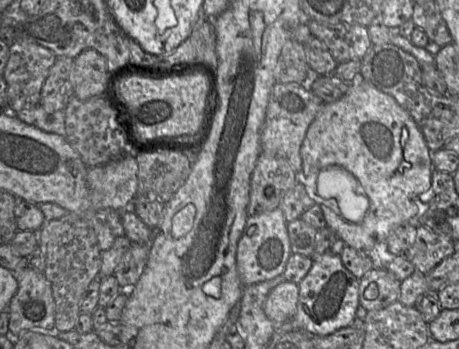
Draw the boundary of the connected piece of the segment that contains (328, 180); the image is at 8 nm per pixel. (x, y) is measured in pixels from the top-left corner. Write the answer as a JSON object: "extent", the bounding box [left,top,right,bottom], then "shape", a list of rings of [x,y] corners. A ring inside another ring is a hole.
{"extent":[300,81,433,251],"shape":[[[366,81],[351,82],[347,93],[335,102],[324,103],[317,116],[310,124],[306,136],[301,145],[300,154],[303,161],[302,171],[304,174],[304,186],[309,197],[321,206],[327,227],[341,239],[346,246],[364,251],[371,250],[377,243],[387,242],[390,233],[401,223],[407,222],[422,213],[425,202],[419,199],[419,195],[426,193],[431,188],[431,175],[433,170],[432,152],[429,150],[424,137],[412,117],[405,111],[396,100],[374,85]],[[348,195],[355,198],[356,205],[348,205]]]}

